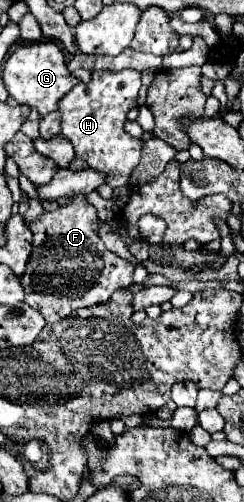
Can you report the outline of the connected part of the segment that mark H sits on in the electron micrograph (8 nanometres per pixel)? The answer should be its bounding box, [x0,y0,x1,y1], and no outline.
[59,70,145,188]

